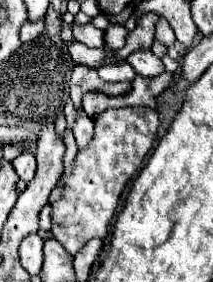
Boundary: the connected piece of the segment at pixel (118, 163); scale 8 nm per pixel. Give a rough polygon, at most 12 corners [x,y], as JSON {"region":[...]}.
{"region":[[116,108],[94,122],[52,206],[76,254],[104,238],[160,116]]}

